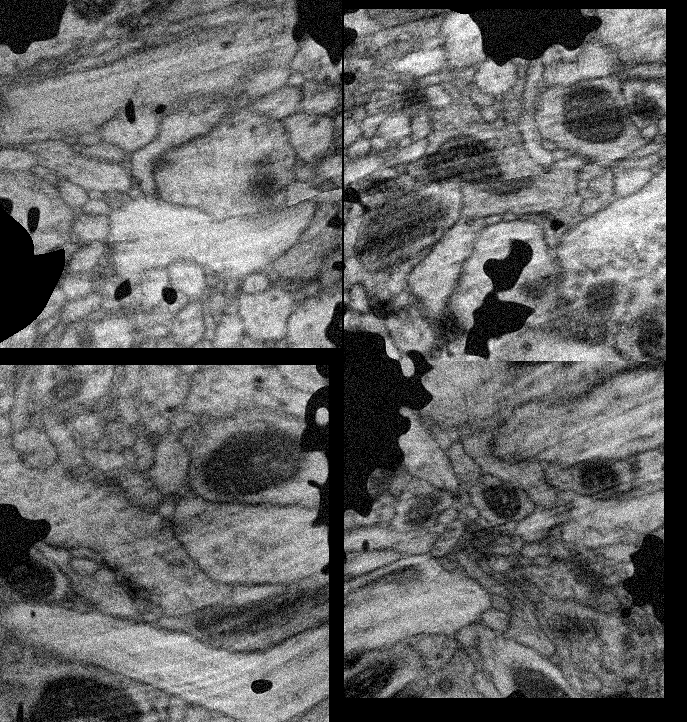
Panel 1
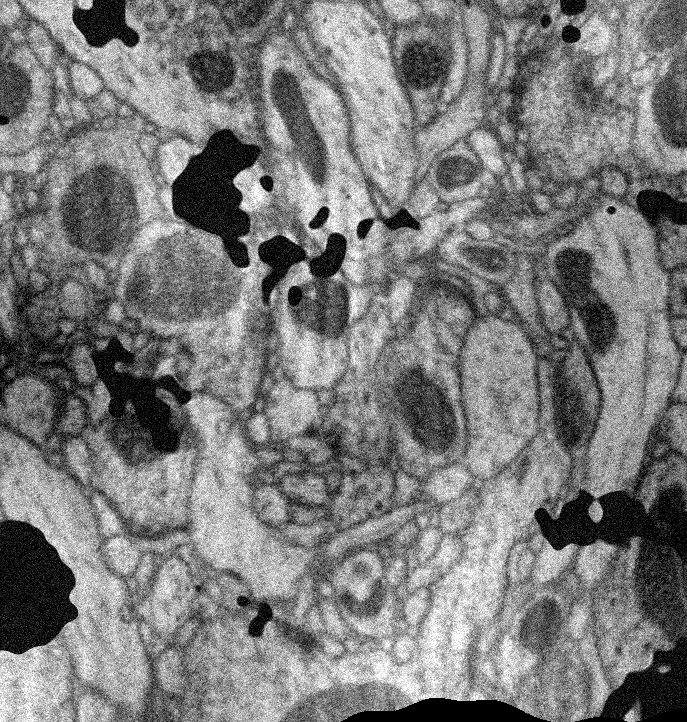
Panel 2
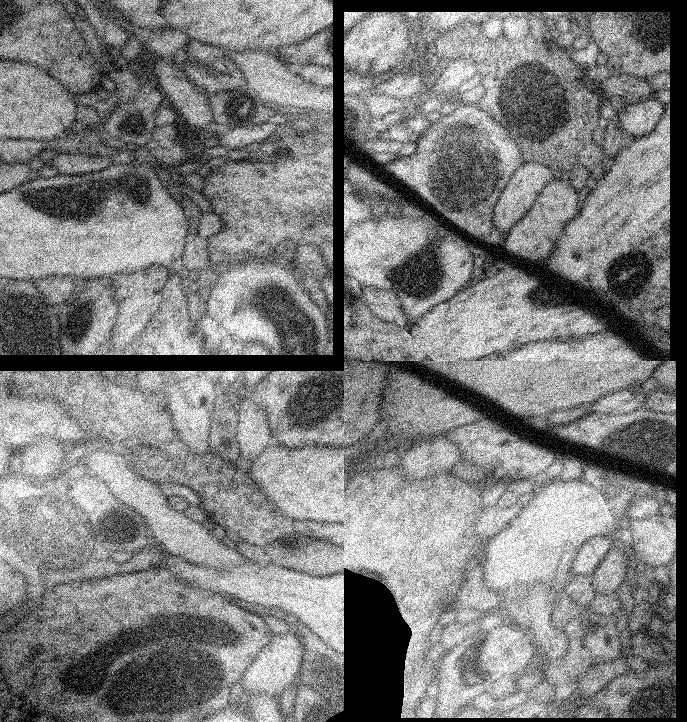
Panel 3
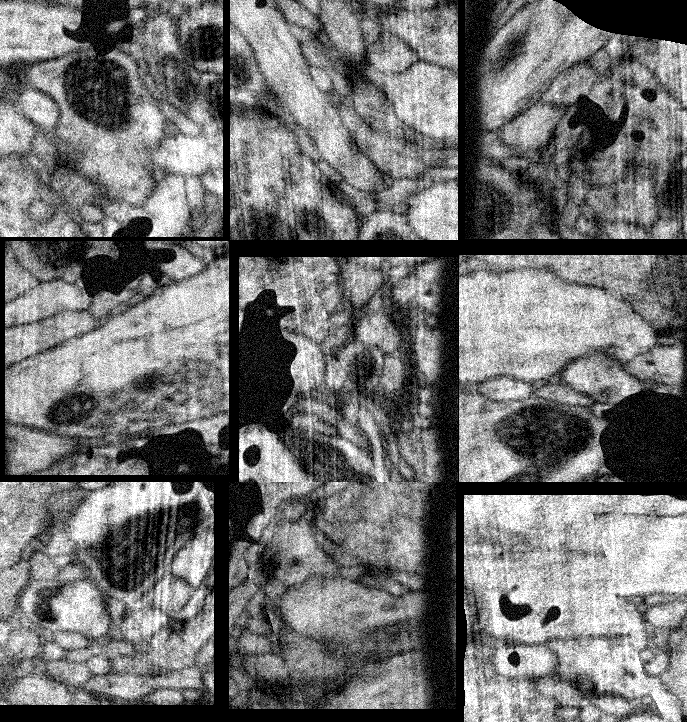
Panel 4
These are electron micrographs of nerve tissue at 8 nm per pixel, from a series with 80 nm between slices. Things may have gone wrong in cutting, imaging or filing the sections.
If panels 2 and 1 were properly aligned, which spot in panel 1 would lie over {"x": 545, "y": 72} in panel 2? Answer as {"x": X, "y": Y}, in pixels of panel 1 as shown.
{"x": 591, "y": 593}

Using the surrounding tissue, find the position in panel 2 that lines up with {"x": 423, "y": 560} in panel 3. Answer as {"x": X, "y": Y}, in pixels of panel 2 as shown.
{"x": 265, "y": 674}

